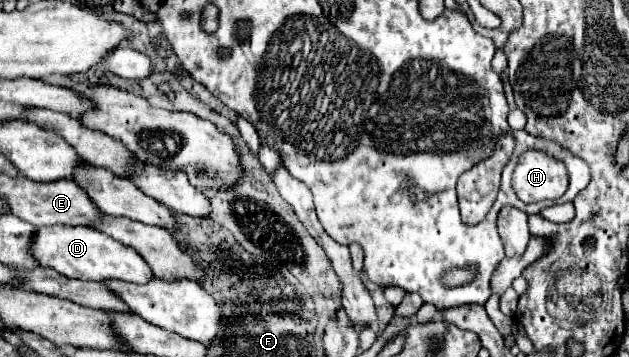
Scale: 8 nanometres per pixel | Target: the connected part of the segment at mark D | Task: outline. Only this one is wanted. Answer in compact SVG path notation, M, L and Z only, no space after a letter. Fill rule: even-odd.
M70 226L42 228L38 234L34 234L32 254L42 266L54 268L58 274L66 278L92 280L92 282L122 280L134 284L146 284L148 280L154 278L150 266L134 248L124 246L122 242L92 228L70 228Z

